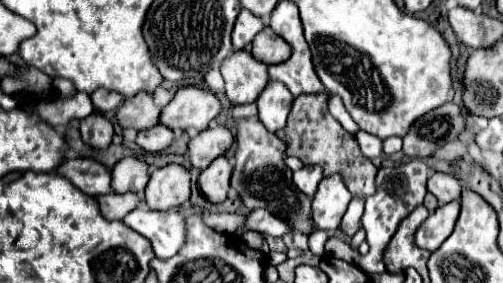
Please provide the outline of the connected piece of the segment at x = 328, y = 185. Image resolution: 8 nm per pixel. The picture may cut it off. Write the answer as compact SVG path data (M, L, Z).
M339 175L325 177L319 183L319 189L313 197L311 207L311 219L317 229L331 229L335 231L341 223L343 213L347 211L347 205L351 201L349 189L343 185L343 179Z

